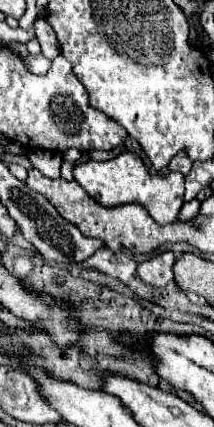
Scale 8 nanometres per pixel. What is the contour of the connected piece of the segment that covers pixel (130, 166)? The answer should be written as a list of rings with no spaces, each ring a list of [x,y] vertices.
[[[123,152],[113,160],[107,162],[95,162],[87,160],[81,162],[75,168],[75,180],[85,188],[85,192],[95,198],[103,206],[121,206],[129,202],[137,202],[145,206],[151,214],[151,218],[157,224],[173,224],[179,220],[179,212],[183,206],[183,194],[185,194],[185,176],[179,172],[169,174],[151,174],[151,170],[143,164],[139,156],[133,152]]]

